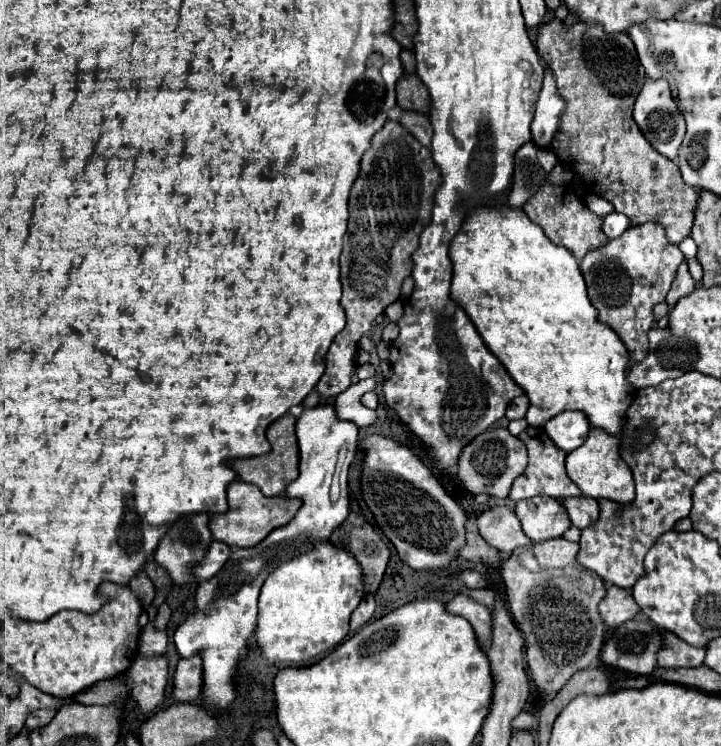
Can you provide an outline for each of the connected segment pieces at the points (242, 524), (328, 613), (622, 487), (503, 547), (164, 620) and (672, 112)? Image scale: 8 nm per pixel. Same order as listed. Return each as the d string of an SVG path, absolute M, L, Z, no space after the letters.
M234 480L228 486L228 512L214 514L210 518L210 532L214 540L222 540L224 544L230 544L232 548L246 548L260 544L274 528L286 524L300 508L300 500L288 500L282 496L268 498L264 496L258 486Z
M320 542L312 552L278 566L262 586L258 598L256 642L270 662L308 662L310 658L334 650L348 634L352 610L364 598L362 572L354 556Z
M590 428L586 442L566 456L566 472L584 496L608 498L620 504L630 504L634 500L634 476L630 466L620 458L620 440L606 436L606 432L598 432L598 428Z
M494 506L478 516L478 532L484 540L500 552L512 552L520 546L530 546L532 540L524 536L520 522L510 506Z
M164 602L164 604L160 606L160 610L158 610L156 620L154 620L152 624L154 624L158 630L164 630L164 628L166 628L166 624L168 624L168 620L170 620L170 614L172 614L172 610L170 610L168 602Z
M648 80L640 94L636 96L636 104L634 104L634 120L636 124L640 126L642 134L646 136L646 140L666 158L674 160L678 156L678 146L684 138L684 132L686 132L686 124L684 124L684 118L676 106L676 102L672 100L672 94L670 94L670 88L668 88L668 82L666 80Z

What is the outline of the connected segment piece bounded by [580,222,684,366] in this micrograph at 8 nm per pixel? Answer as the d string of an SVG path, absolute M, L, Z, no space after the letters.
M658 222L630 226L626 234L588 252L580 262L588 286L588 298L598 310L600 322L610 326L626 344L630 356L628 366L634 366L648 356L648 332L654 328L652 310L658 302L664 302L682 262L684 254L678 246L666 240L664 228Z

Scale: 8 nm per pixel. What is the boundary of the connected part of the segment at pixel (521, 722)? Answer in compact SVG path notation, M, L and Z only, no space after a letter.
M520 712L516 718L514 718L514 722L512 722L512 726L518 730L536 730L536 718L534 718L534 714L530 714L530 712Z

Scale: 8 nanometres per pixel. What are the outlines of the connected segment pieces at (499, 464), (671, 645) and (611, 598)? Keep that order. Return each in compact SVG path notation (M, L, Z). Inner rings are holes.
M490 428L476 436L458 458L458 478L470 494L490 494L506 498L512 482L526 470L528 452L520 438L512 436L506 428Z
M658 628L662 632L662 650L658 652L658 666L672 670L672 668L682 668L682 666L702 666L704 662L704 648L694 648L686 644L684 640L678 640L672 632L666 632L664 628Z
M610 586L606 590L606 596L602 598L602 604L598 606L598 610L600 610L602 620L610 628L616 628L618 624L634 618L640 608L628 590L618 588L618 586Z

